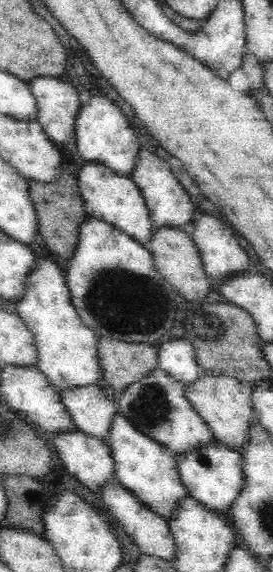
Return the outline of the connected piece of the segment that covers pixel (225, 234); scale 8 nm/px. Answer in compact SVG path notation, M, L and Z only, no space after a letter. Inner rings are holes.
M200 214L189 222L187 231L199 253L203 270L212 282L229 278L231 273L253 268L246 251L237 242L231 229L221 220L220 215Z

